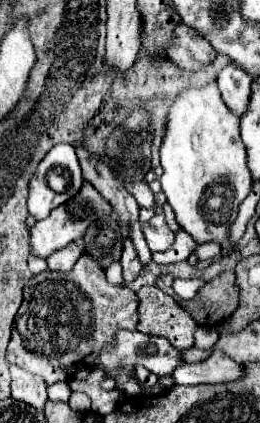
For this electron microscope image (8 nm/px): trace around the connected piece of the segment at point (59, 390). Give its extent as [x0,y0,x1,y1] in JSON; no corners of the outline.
[47,383,71,403]

